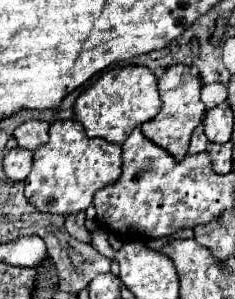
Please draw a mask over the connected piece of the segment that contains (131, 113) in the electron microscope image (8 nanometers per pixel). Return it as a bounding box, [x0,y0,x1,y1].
[73,66,161,144]

